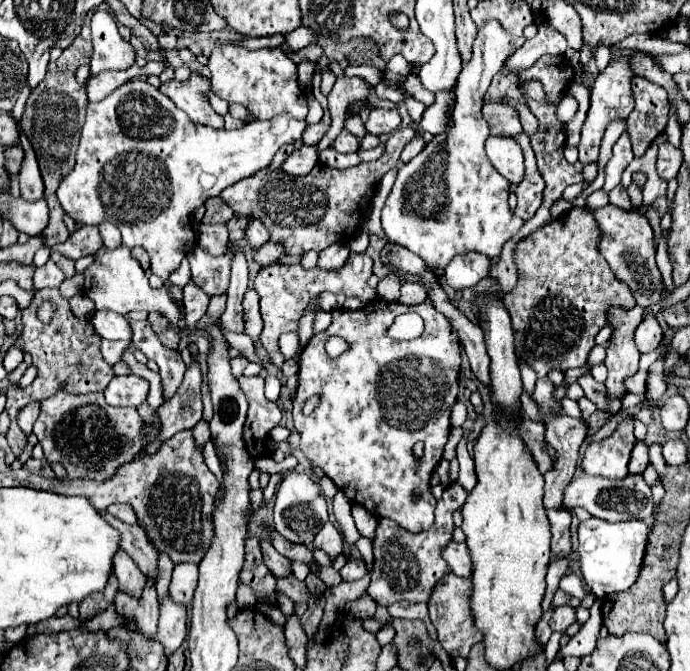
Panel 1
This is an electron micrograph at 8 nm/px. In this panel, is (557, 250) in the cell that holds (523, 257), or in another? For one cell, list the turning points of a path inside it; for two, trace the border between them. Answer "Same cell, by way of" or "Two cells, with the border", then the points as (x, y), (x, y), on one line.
Same cell, by way of (546, 260)

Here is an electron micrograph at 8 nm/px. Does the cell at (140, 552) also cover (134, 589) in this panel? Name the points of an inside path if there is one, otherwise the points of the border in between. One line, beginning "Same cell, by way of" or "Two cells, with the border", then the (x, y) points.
Two cells, with the border (121, 550), (124, 550), (134, 560), (134, 563), (138, 565), (140, 571), (147, 577), (147, 580)

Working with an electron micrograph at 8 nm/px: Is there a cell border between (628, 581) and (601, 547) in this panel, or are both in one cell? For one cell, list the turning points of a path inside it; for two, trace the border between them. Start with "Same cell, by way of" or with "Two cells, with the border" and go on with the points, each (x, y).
Same cell, by way of (619, 568)

